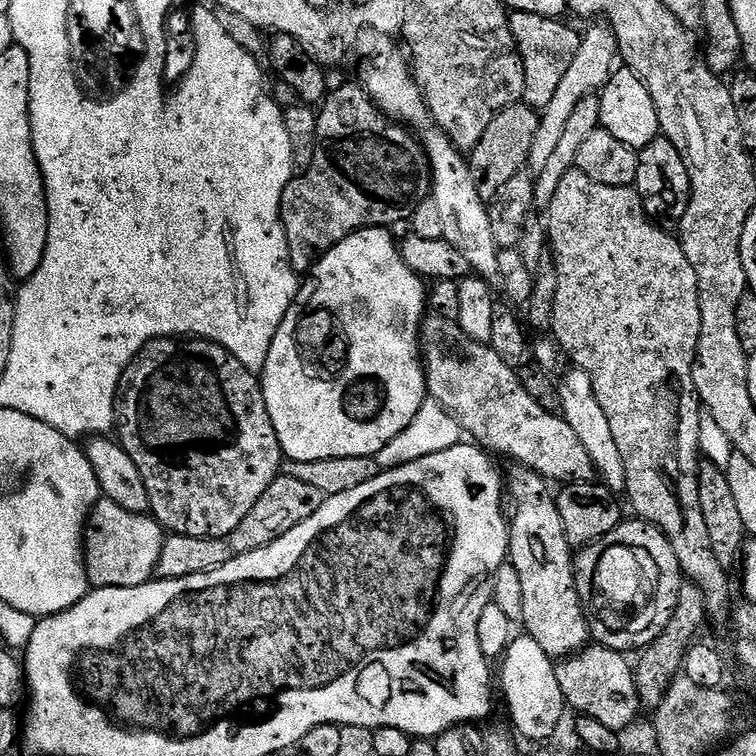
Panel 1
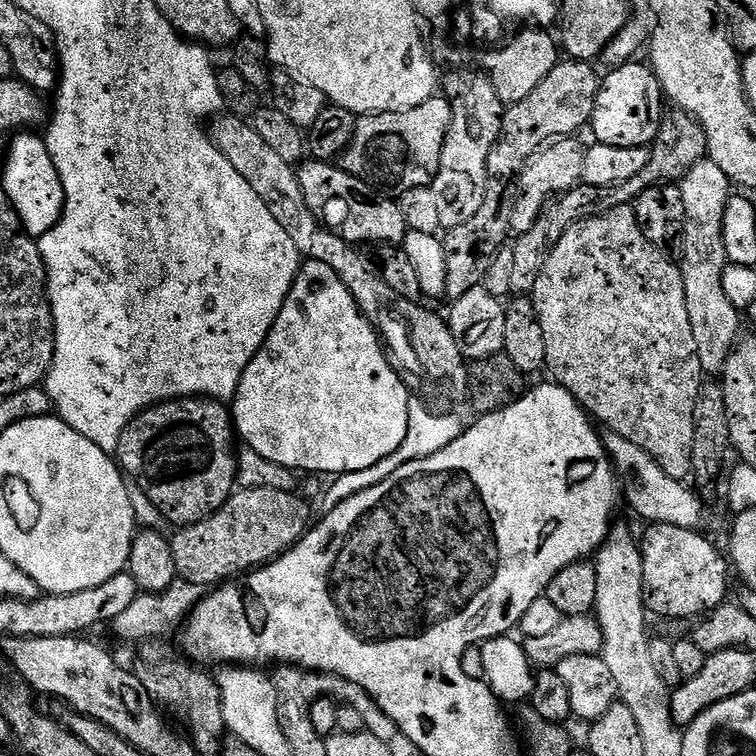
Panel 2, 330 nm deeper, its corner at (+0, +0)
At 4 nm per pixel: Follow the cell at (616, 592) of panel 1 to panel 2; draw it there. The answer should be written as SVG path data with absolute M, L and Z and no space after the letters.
M653 524L645 529L644 540L642 536L639 546L644 559L646 608L653 617L669 616L672 620L688 620L691 616L700 618L729 599L729 561L723 551L720 553L703 536L703 531L669 524Z

